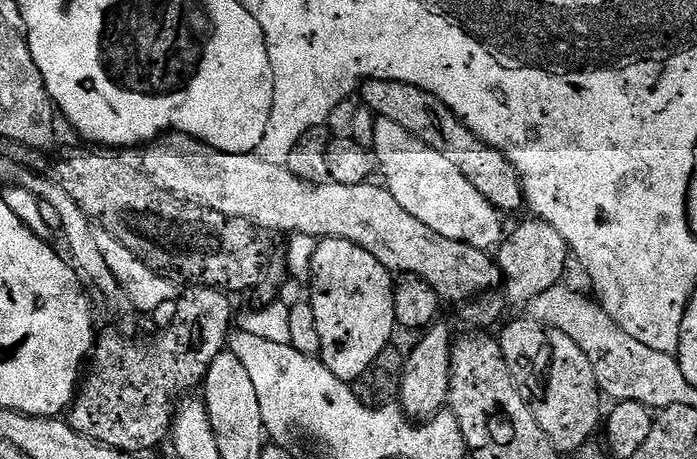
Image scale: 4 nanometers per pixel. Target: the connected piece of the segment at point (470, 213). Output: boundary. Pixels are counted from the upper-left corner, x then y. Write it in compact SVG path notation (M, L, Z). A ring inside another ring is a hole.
M377 119L374 126L374 142L371 151L374 153L378 172L384 175L383 183L388 192L407 210L418 218L418 222L430 226L442 238L454 238L454 242L464 242L475 248L492 250L499 245L506 235L506 227L500 219L502 213L470 182L466 182L466 174L453 166L447 158L442 158L438 150L430 150L422 142L418 142L402 126L394 122Z

